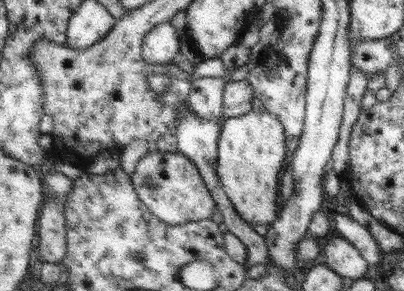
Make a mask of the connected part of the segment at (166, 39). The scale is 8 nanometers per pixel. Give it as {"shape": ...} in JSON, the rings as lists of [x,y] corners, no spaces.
{"shape":[[[170,21],[162,22],[148,33],[143,44],[143,59],[151,65],[167,65],[180,57],[180,32]]]}

